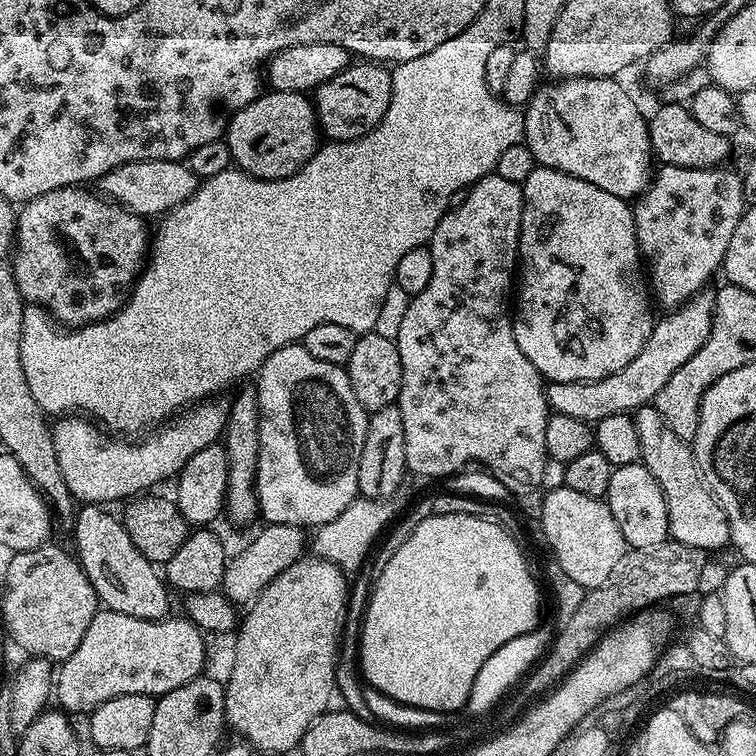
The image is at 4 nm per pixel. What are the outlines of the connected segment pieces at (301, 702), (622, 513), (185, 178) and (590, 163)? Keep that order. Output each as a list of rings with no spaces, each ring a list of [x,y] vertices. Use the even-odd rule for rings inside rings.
[[[312,554],[278,574],[252,601],[245,611],[249,612],[245,616],[243,613],[235,633],[234,670],[224,690],[224,719],[227,727],[247,740],[257,753],[293,751],[308,727],[329,711],[328,703],[337,695],[336,662],[349,591],[350,580],[344,569]]]
[[[637,462],[617,464],[613,467],[606,503],[614,514],[614,522],[618,522],[618,530],[622,530],[622,538],[629,548],[658,546],[662,541],[669,539],[666,498],[662,494],[662,486],[658,486],[654,474],[650,474],[644,464]]]
[[[135,160],[126,162],[107,172],[98,180],[99,191],[114,204],[121,204],[127,212],[145,218],[163,217],[171,208],[196,191],[198,177],[188,169],[187,163],[178,160]]]
[[[579,76],[569,80],[557,79],[552,84],[541,83],[523,109],[524,139],[532,151],[535,163],[541,168],[553,168],[594,182],[609,194],[632,202],[645,190],[654,175],[654,157],[650,146],[648,120],[640,113],[636,100],[620,85],[619,79],[610,76]]]

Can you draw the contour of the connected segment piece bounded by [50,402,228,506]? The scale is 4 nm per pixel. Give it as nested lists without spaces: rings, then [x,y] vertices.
[[[197,402],[171,417],[167,422],[159,425],[155,430],[149,431],[137,444],[127,444],[124,438],[108,438],[112,440],[100,440],[101,429],[93,426],[87,419],[76,414],[68,414],[57,419],[51,425],[54,454],[58,458],[58,466],[62,470],[62,478],[70,490],[70,494],[77,500],[88,506],[108,506],[111,500],[124,500],[135,497],[137,494],[147,493],[155,484],[163,480],[171,481],[182,469],[184,463],[198,450],[217,443],[224,435],[224,428],[228,425],[228,404],[212,404],[216,402]]]

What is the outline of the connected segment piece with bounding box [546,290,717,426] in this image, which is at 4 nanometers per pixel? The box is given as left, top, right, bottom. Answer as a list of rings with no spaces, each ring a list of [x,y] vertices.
[[[698,292],[681,308],[671,309],[661,320],[659,317],[653,323],[646,346],[642,346],[642,350],[638,350],[638,354],[634,354],[622,370],[597,380],[549,383],[546,388],[549,409],[566,414],[566,418],[578,418],[583,424],[595,426],[602,418],[610,418],[610,414],[632,414],[638,408],[649,407],[655,401],[658,390],[670,382],[674,370],[686,366],[686,362],[690,362],[690,358],[694,358],[694,354],[698,354],[710,338],[717,301],[717,297],[711,296],[710,292]]]

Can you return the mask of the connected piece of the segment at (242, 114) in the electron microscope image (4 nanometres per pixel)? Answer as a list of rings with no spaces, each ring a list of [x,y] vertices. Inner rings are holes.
[[[268,90],[231,116],[226,129],[226,139],[232,155],[232,164],[241,172],[256,176],[260,180],[281,180],[293,176],[315,154],[322,143],[322,133],[316,122],[313,101],[305,93]]]

